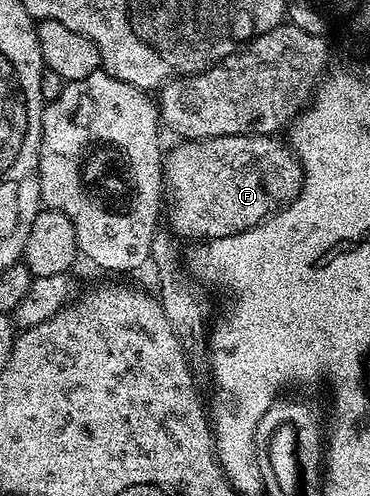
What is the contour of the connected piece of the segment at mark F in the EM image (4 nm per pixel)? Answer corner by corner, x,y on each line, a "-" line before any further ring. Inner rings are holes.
274,136
269,137
210,137
202,141
193,141
190,139
180,140
179,145
175,145
171,150
166,150
162,158
163,167
163,187
165,190
165,217
171,220
170,232
178,238
182,237
199,237
195,239
230,239
233,235
249,231
253,227
263,224
268,217
275,216
276,213
284,210
287,206
292,205
299,198
299,192
303,190
303,168
301,163
296,159
294,151
286,144
283,145
-
203,149
207,149
207,174
203,177

